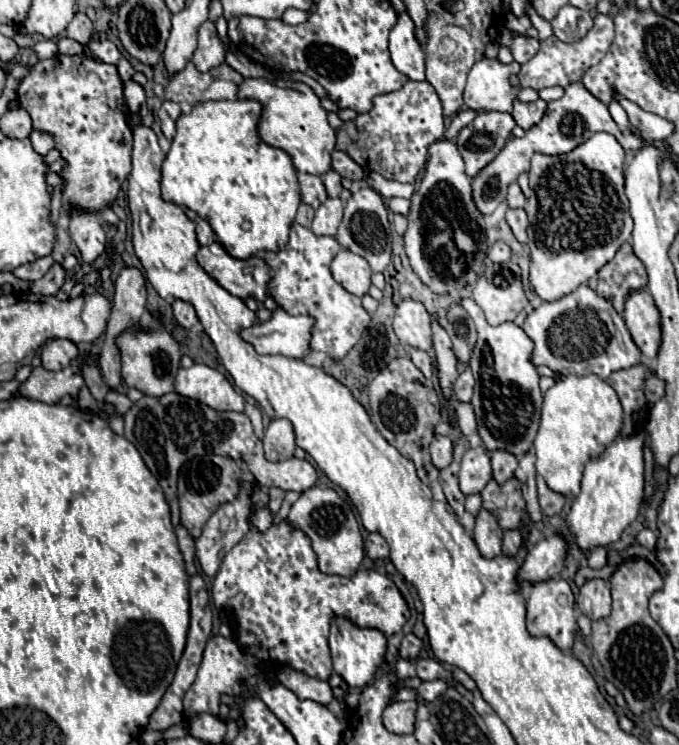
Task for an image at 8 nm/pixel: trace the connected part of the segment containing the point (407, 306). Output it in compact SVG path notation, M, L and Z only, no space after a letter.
M401 301L393 319L393 329L405 347L429 351L431 345L431 323L429 313L419 301Z

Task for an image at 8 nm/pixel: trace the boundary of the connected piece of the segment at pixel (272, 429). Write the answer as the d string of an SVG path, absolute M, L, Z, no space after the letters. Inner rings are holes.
M275 419L265 429L265 457L269 461L287 461L295 451L295 433L287 419Z

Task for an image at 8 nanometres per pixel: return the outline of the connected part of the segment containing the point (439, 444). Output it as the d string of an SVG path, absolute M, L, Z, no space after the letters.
M435 435L431 441L431 459L437 469L445 469L453 461L453 443L445 435Z

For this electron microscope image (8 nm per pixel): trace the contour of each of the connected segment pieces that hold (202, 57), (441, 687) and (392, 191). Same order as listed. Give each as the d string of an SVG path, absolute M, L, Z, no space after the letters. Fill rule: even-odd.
M205 21L199 27L199 45L191 57L193 65L197 67L197 71L207 73L209 69L213 69L225 61L225 53L227 53L227 47L223 45L221 37L217 35L215 23Z
M435 679L435 681L425 681L421 687L419 687L419 699L421 701L427 701L427 703L431 703L431 701L435 701L439 695L443 695L445 693L445 689L447 689L447 683L445 681L441 681L441 679Z
M367 173L365 181L377 189L385 199L389 197L405 197L409 199L413 195L413 185L411 183L399 183L399 181L387 181L385 177L381 177L379 173Z

